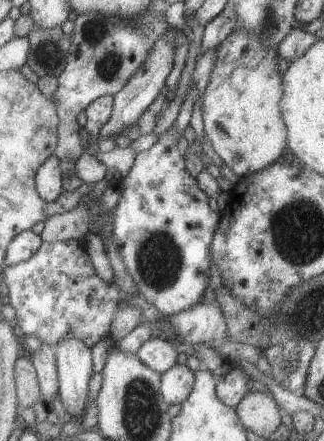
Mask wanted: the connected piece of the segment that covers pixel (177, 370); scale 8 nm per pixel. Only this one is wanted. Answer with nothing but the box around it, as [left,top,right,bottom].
[160,364,194,405]

